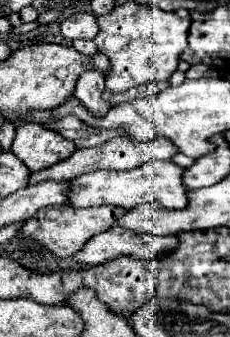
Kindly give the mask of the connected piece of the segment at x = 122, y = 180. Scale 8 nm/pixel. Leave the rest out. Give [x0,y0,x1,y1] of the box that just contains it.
[67,160,187,210]

